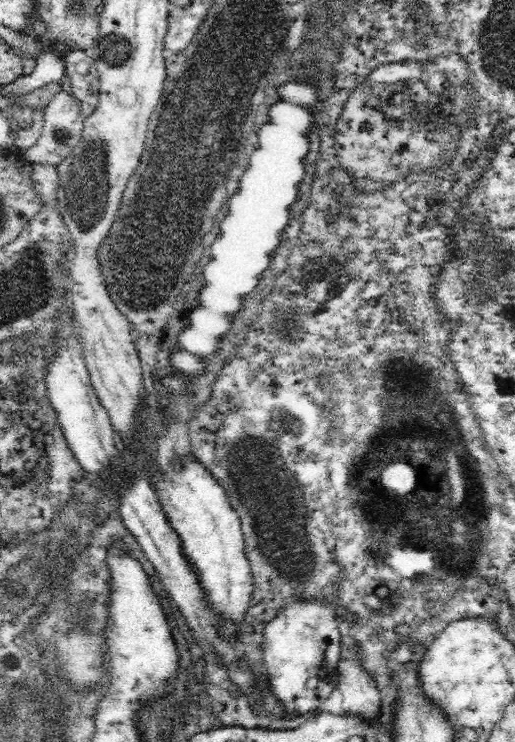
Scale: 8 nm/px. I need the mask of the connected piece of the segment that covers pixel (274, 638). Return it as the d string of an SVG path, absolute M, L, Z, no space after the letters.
M294 597L293 602L285 610L266 623L263 634L263 657L268 669L268 683L272 687L272 695L282 703L284 712L292 718L302 716L316 710L330 696L339 680L338 663L341 660L340 633L335 619L336 609L332 602L306 601Z

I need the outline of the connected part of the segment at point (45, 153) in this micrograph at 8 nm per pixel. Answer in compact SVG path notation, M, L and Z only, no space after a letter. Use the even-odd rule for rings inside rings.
M63 89L51 99L44 110L44 126L41 138L36 140L32 148L24 152L24 161L30 164L52 164L58 167L80 144L83 135L80 117L80 104L72 97L72 94Z

